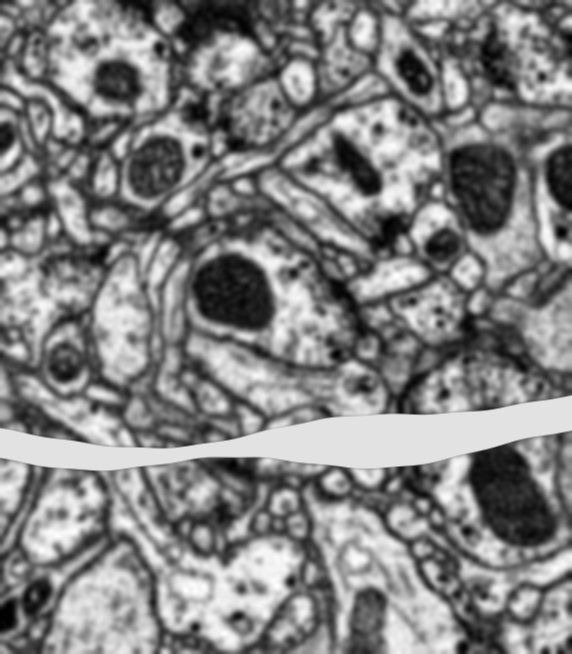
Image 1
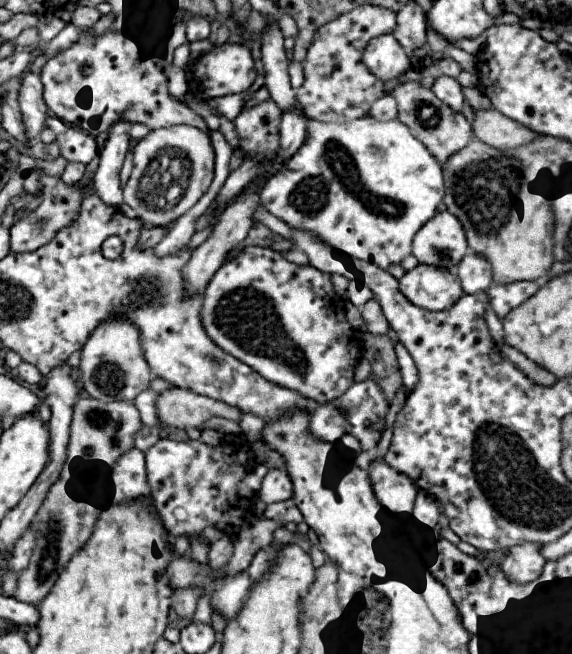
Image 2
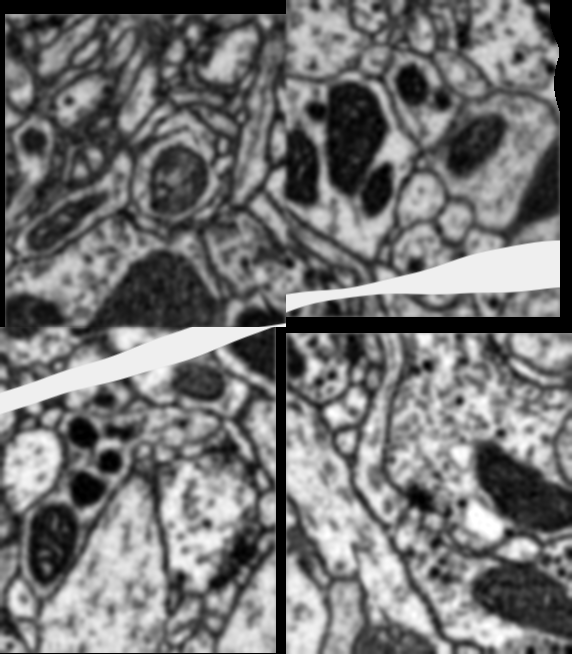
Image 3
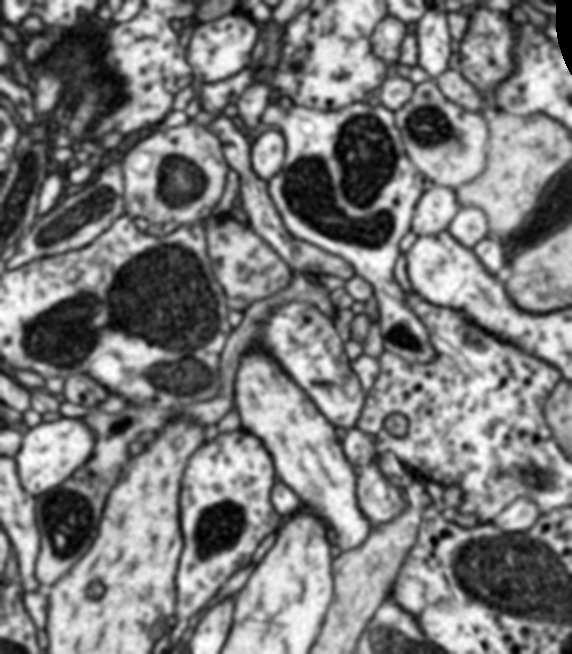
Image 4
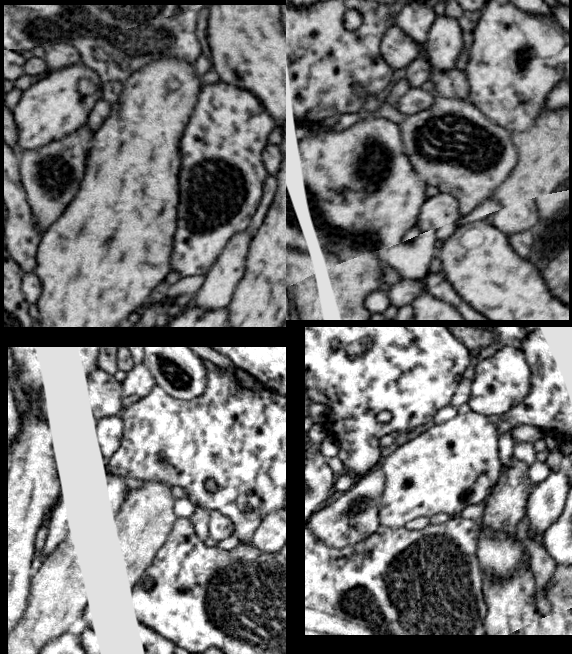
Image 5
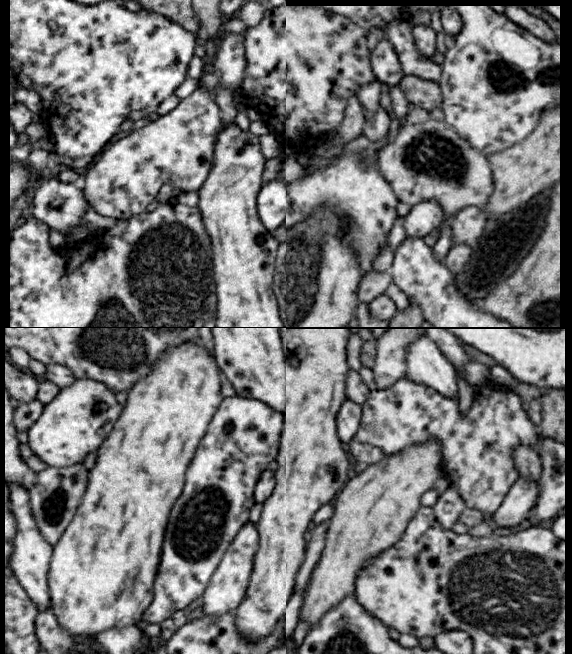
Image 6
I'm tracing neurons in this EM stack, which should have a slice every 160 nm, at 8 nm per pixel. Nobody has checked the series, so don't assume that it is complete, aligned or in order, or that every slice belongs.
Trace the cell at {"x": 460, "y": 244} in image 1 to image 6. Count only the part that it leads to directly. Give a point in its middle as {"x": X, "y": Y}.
{"x": 427, "y": 216}

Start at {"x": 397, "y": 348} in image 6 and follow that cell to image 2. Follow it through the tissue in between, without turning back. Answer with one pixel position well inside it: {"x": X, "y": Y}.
{"x": 328, "y": 424}

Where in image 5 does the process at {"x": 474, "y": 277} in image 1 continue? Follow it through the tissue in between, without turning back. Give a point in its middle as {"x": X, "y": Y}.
{"x": 521, "y": 215}

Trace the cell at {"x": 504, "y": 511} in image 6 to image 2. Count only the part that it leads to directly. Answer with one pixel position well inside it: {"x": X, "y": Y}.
{"x": 523, "y": 564}

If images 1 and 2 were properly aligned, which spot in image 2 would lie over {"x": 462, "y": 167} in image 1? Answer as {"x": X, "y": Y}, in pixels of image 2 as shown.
{"x": 463, "y": 185}

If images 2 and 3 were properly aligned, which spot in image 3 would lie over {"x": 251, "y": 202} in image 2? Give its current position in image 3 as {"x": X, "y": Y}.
{"x": 248, "y": 192}

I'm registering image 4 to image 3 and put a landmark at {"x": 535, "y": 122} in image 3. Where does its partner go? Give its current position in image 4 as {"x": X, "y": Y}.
{"x": 549, "y": 147}

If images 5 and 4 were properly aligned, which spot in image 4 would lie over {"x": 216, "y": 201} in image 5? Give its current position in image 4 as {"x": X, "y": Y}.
{"x": 211, "y": 542}

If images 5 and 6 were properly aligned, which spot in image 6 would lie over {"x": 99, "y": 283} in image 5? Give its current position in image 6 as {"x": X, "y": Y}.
{"x": 100, "y": 606}

